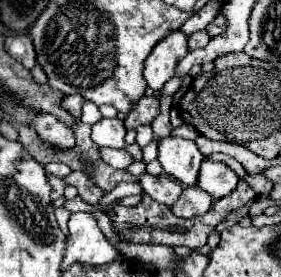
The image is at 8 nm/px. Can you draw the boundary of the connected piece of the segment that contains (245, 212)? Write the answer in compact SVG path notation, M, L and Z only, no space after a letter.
M249 204L242 206L241 208L235 210L229 214L223 222L221 222L217 227L216 231L221 232L235 224L237 224L242 218L249 216Z

